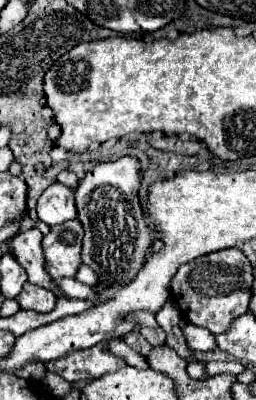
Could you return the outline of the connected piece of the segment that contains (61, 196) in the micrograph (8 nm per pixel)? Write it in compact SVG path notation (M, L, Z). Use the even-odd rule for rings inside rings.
M58 182L48 186L44 194L38 198L38 218L46 222L48 226L54 226L66 220L74 220L76 218L74 190Z

